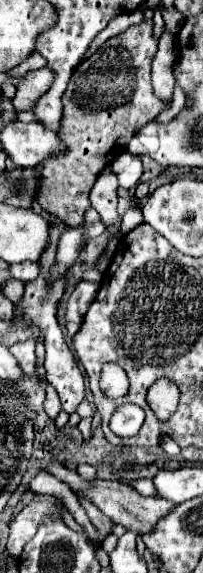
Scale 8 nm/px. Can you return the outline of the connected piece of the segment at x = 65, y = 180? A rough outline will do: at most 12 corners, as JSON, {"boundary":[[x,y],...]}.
{"boundary":[[153,22],[109,38],[63,94],[43,212],[79,228],[97,176],[167,108]]}

